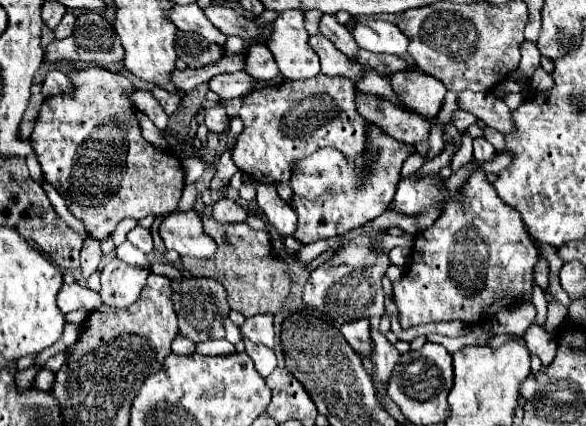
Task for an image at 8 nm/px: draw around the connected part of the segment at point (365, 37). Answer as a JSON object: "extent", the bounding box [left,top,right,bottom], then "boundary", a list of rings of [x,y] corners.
{"extent":[354,17,408,57],"boundary":[[[358,17],[354,39],[360,49],[374,53],[392,53],[404,57],[408,53],[408,35],[398,25],[372,17]]]}

